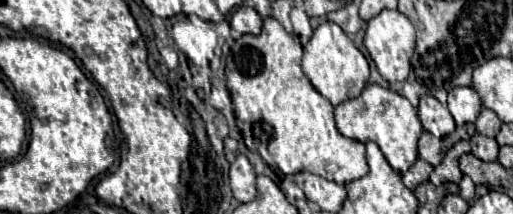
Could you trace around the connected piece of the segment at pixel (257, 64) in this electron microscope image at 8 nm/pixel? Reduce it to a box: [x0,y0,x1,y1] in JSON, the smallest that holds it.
[226,17,368,185]

